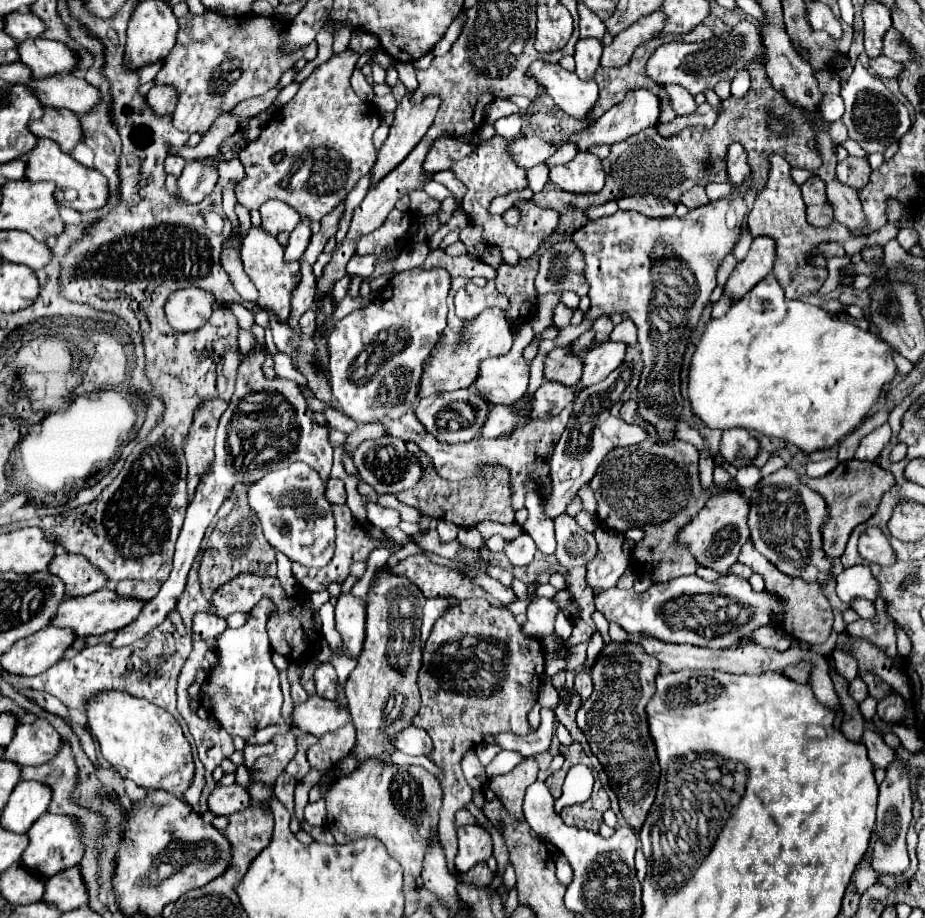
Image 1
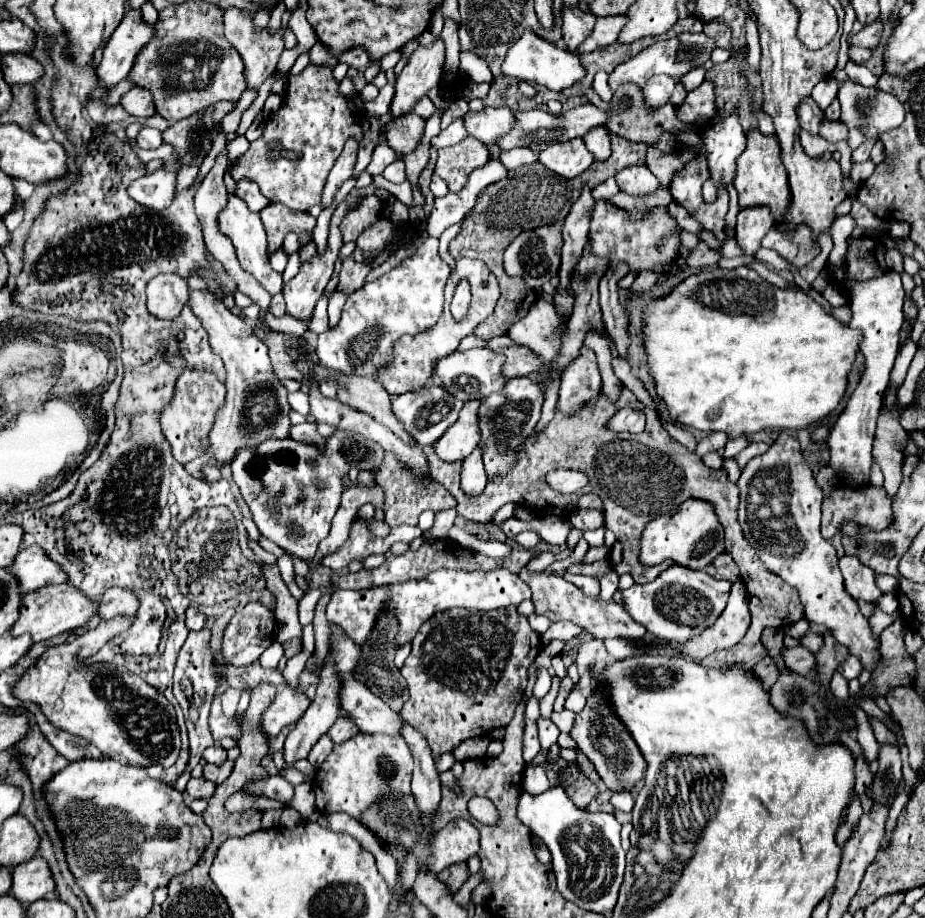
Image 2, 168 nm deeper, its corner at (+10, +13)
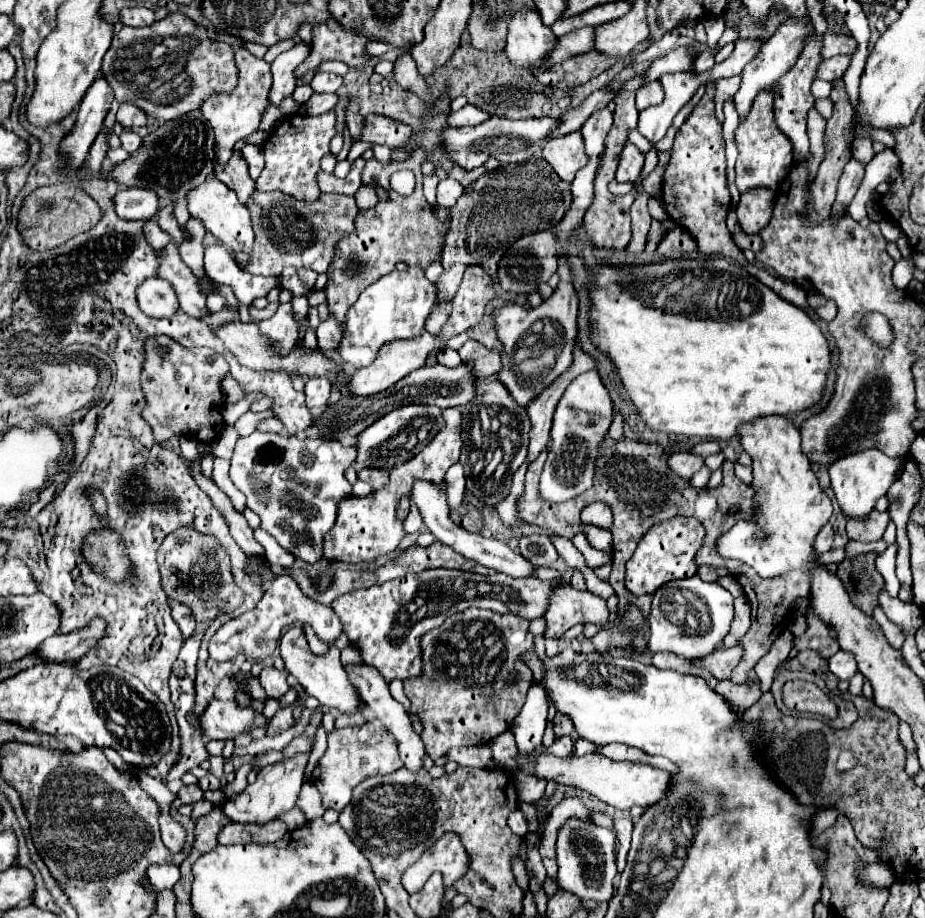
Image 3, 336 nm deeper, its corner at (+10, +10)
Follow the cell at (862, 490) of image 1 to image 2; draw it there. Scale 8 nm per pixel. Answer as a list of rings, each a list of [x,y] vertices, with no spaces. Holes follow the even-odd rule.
[[[838,486],[832,498],[822,504],[822,536],[830,540],[842,520],[854,520],[870,530],[884,530],[892,522],[892,502],[884,488],[866,486],[866,490],[850,490],[850,486]]]

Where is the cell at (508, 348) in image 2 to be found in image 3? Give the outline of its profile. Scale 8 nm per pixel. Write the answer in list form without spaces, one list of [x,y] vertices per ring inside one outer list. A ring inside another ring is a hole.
[[[468,339],[460,349],[458,349],[462,361],[470,361],[474,365],[476,377],[480,381],[494,379],[498,371],[502,369],[502,359],[498,349],[486,349],[482,343]]]

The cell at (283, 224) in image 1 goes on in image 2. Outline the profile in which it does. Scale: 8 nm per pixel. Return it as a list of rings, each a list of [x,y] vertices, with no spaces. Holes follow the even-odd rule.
[[[242,178],[242,180],[236,182],[234,194],[236,194],[238,198],[242,198],[252,212],[260,212],[262,208],[266,208],[266,206],[270,204],[270,200],[268,200],[266,196],[262,196],[258,184],[252,182],[252,180],[248,180],[248,178]]]

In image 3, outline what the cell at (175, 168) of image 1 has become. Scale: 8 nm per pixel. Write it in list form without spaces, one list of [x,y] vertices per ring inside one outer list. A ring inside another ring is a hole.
[[[124,131],[120,135],[120,141],[122,141],[122,149],[126,149],[128,153],[134,153],[138,149],[138,145],[142,145],[140,133],[134,133],[134,131]]]

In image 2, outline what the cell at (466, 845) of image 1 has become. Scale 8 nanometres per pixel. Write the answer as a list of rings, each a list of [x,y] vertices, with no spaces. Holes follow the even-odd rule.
[[[454,820],[446,824],[432,840],[432,850],[426,862],[430,874],[438,874],[444,868],[466,862],[478,854],[478,830],[468,820]]]

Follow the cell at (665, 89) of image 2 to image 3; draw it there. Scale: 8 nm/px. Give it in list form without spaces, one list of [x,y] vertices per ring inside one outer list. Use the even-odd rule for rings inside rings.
[[[652,81],[652,83],[646,83],[638,89],[636,93],[636,107],[638,111],[646,109],[646,107],[652,107],[652,105],[660,105],[664,101],[664,89],[658,81]]]

